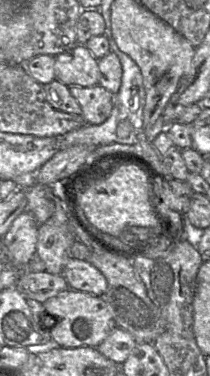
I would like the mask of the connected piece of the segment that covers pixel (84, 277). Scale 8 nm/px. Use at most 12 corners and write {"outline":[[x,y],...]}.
{"outline":[[69,256],[61,273],[70,289],[102,296],[105,276]]}

